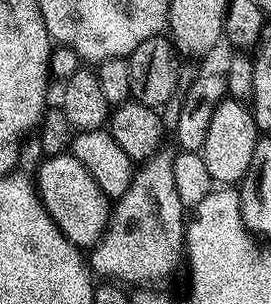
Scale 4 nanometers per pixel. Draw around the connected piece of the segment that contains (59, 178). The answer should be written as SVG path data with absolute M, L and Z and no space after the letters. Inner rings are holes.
M54 154L43 159L40 171L34 175L38 197L58 228L78 247L91 248L100 241L110 217L110 200L98 188L94 176L78 164L73 154Z

